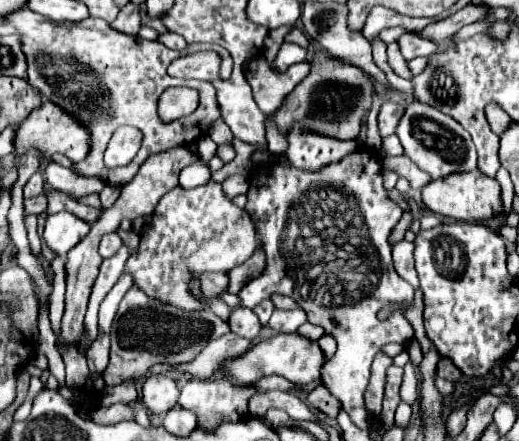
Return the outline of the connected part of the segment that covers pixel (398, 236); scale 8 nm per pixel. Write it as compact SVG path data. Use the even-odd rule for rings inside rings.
M404 213L402 221L394 227L394 231L392 231L392 235L390 235L390 245L396 245L398 241L404 239L404 233L406 233L406 227L408 227L410 219L412 219L412 213Z

